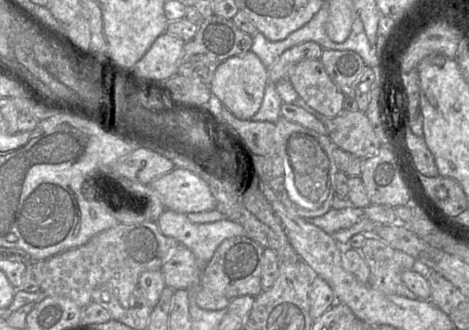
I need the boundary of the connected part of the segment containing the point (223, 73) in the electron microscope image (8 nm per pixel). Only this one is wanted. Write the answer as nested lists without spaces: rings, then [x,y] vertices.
[[[249,51],[222,62],[216,69],[209,87],[211,94],[235,117],[250,120],[260,109],[268,84],[268,69],[255,53]]]

